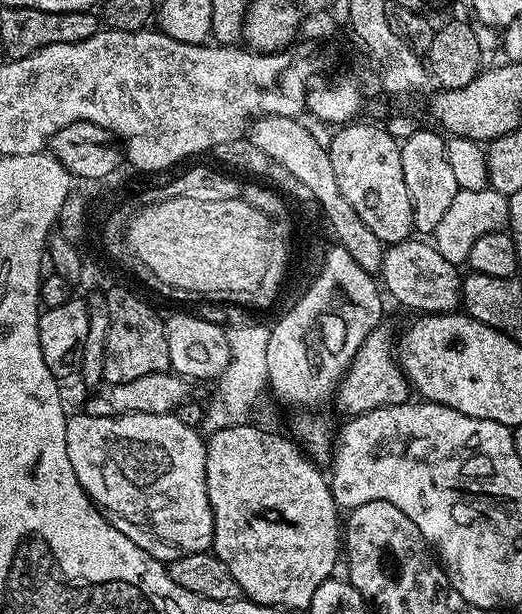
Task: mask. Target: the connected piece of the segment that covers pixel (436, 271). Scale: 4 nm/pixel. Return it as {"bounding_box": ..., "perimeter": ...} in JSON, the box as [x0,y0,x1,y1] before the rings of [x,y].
{"bounding_box":[379,239,463,315],"perimeter":[[[410,239],[386,248],[379,274],[382,280],[385,279],[384,292],[388,296],[390,293],[399,304],[418,309],[416,312],[421,315],[458,312],[463,288],[462,274],[457,274],[460,273],[458,266],[443,259],[443,255],[439,255],[437,248],[428,240],[417,240],[421,241]]]}

